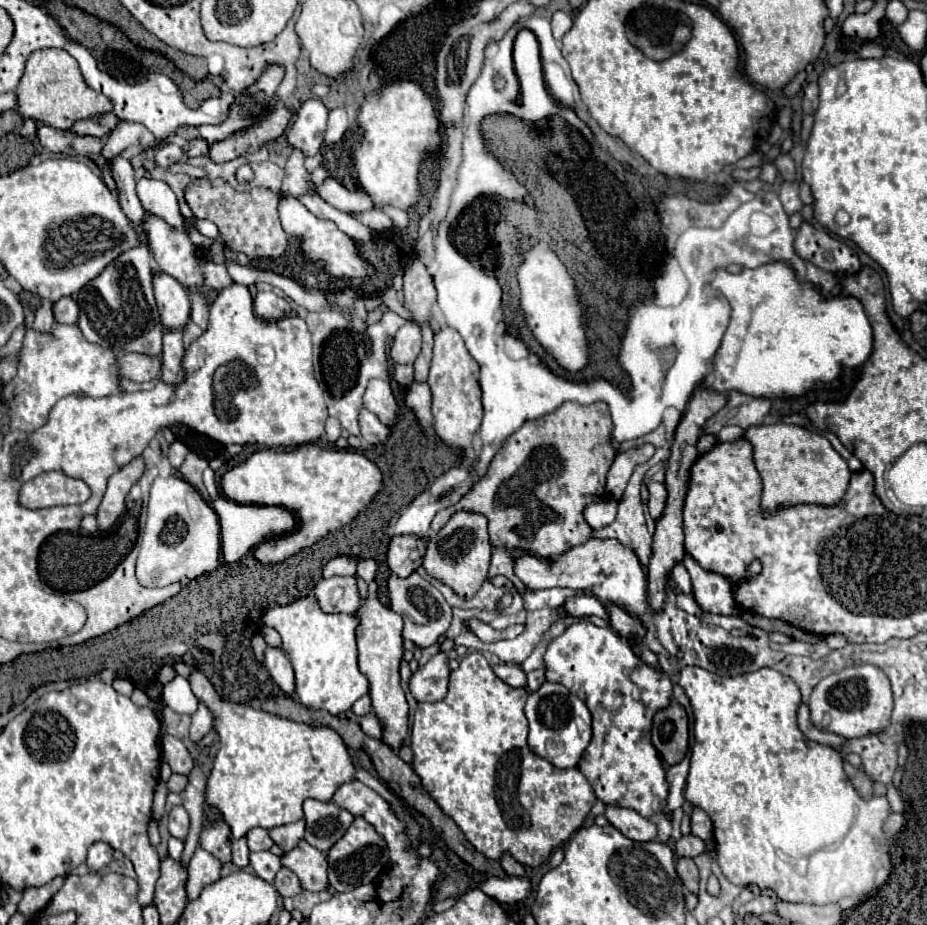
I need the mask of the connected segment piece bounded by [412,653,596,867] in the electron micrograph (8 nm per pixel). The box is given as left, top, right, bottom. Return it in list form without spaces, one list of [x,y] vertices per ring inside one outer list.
[[[482,653],[466,655],[460,667],[450,673],[448,695],[436,703],[418,703],[412,727],[412,767],[476,851],[494,861],[500,861],[508,853],[522,865],[538,867],[582,827],[596,803],[596,795],[578,769],[556,769],[548,759],[532,753],[526,741],[526,699],[528,691],[524,687],[510,687],[498,679]]]

